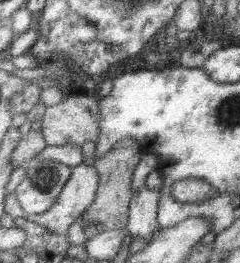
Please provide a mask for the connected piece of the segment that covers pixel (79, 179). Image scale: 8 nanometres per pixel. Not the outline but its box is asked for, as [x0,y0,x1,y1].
[27,160,101,235]

